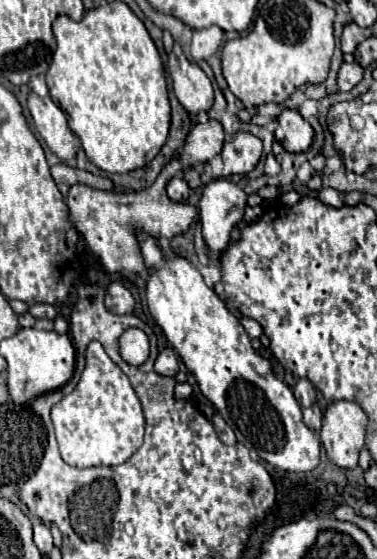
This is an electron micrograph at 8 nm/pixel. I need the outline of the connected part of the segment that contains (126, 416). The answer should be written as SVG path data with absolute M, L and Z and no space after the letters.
M100 342L88 344L86 368L78 386L52 408L52 422L62 460L76 468L116 466L142 444L144 416L128 376L110 360Z

